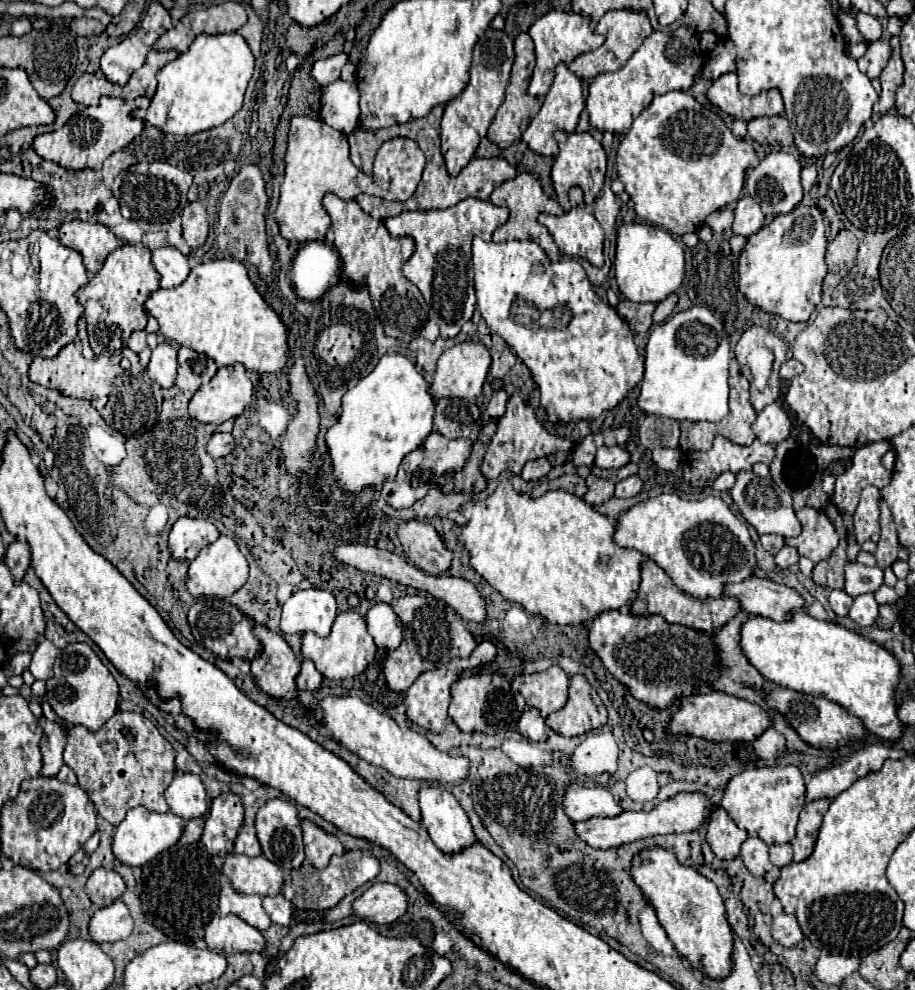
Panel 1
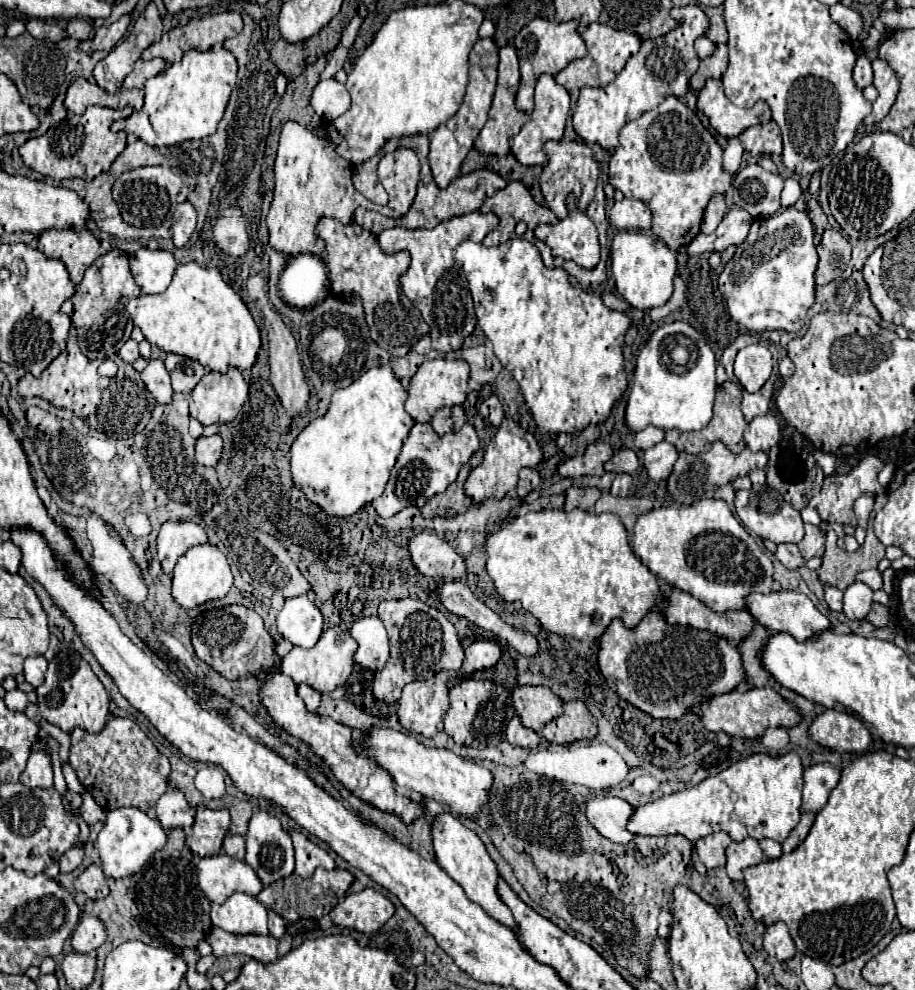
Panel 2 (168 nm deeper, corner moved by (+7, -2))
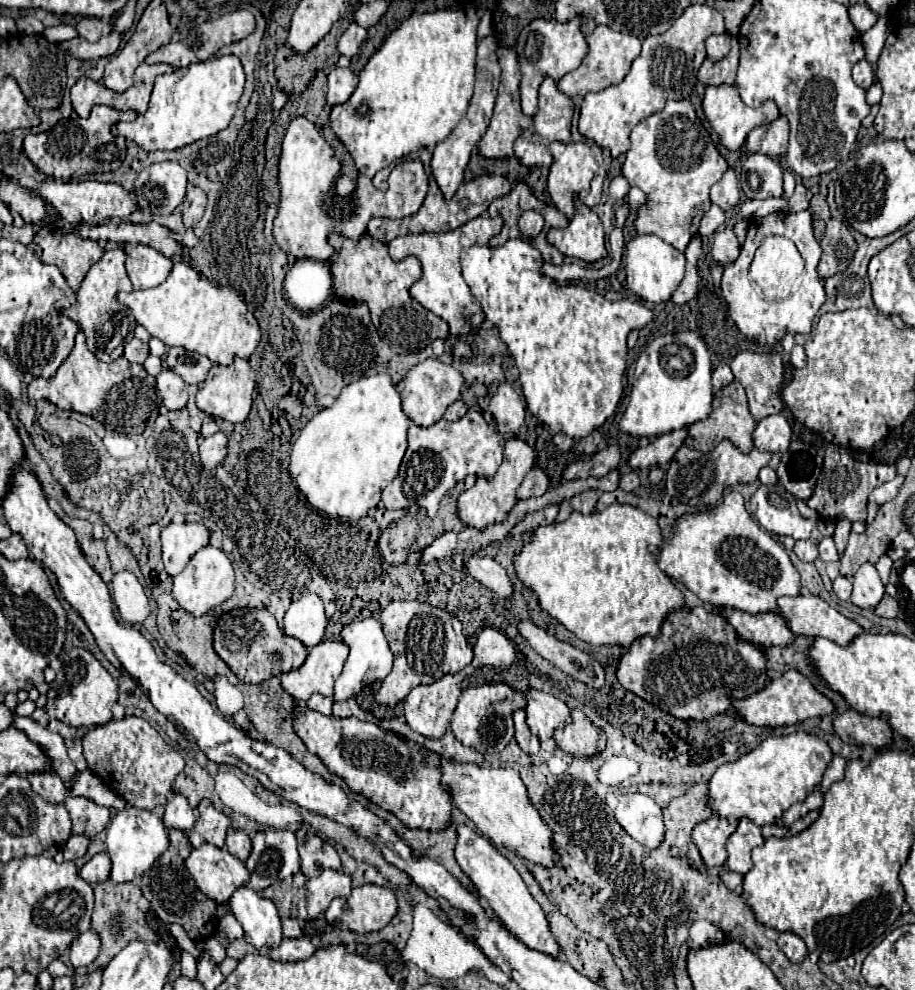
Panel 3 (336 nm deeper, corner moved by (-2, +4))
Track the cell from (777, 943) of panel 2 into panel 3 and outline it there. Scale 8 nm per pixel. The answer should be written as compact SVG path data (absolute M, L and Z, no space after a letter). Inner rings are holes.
M791 931L781 933L777 939L777 945L787 955L787 959L793 963L801 963L807 957L807 947L805 947L803 939Z

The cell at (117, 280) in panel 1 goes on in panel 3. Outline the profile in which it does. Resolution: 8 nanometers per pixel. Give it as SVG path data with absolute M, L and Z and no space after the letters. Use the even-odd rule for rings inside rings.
M121 247L107 249L105 255L85 275L85 281L81 283L81 289L77 291L77 305L65 311L65 315L73 317L79 323L79 327L83 329L89 351L105 363L123 355L123 345L127 339L133 337L131 333L137 327L133 313L117 301L117 293L121 289L133 289L129 275L125 271L125 259L127 259L127 255Z

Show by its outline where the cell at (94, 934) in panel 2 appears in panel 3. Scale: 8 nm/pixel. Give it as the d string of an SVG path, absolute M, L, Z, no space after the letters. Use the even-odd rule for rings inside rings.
M89 929L85 933L81 933L73 943L71 943L71 953L69 953L69 959L73 963L75 969L83 969L87 965L91 965L97 955L101 951L101 937L95 929Z

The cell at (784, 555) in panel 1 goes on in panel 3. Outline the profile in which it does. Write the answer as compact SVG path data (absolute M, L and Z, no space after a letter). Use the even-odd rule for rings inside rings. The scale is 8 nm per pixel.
M805 539L805 541L795 541L793 553L801 559L801 561L815 561L819 557L819 549L817 549L817 539Z

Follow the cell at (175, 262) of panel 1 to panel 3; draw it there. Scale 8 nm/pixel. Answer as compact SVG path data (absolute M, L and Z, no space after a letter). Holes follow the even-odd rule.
M133 245L127 251L127 273L135 289L149 289L161 285L171 269L173 261L147 245Z

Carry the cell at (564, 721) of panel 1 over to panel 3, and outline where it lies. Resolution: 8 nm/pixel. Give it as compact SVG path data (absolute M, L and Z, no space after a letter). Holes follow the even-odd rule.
M581 709L571 711L571 723L557 729L553 739L557 745L573 755L593 755L605 747L605 733L595 727Z

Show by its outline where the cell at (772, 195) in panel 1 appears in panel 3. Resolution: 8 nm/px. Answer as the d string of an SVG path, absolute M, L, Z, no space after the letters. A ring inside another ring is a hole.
M761 153L749 155L743 161L739 181L741 181L741 189L747 195L747 199L769 199L769 197L783 195L783 177L781 177L781 169L779 169L777 161L767 155L761 155ZM751 171L759 173L759 177L761 177L761 187L757 191L749 189L749 183L747 183L747 175Z

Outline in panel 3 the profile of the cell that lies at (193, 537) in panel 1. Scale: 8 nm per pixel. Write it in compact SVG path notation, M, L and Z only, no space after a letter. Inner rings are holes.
M171 523L161 533L163 563L171 577L179 575L187 561L209 543L209 529L203 523Z

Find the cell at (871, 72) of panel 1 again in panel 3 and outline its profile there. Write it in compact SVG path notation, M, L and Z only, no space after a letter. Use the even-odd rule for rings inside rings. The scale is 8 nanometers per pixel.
M861 59L855 67L853 67L853 79L859 87L863 89L869 89L869 85L873 83L875 79L875 71L873 71L873 65L867 61L867 59Z

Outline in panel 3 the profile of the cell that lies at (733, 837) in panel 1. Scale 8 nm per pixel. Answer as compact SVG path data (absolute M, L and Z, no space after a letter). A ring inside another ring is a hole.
M709 817L693 829L693 843L697 845L707 867L719 867L727 861L727 839L735 833L737 823L721 817Z

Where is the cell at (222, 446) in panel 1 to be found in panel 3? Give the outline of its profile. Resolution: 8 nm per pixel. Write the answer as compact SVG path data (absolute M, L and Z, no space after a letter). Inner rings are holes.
M219 431L219 433L211 435L211 437L201 439L199 453L201 453L201 463L207 469L217 467L225 459L225 455L227 455L227 437L225 437L225 433Z

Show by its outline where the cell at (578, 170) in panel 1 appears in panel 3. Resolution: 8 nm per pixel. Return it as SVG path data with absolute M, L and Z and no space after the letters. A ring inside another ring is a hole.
M555 141L549 147L551 155L553 155L553 165L549 171L549 195L553 199L553 205L565 215L565 217L573 217L573 195L577 193L579 199L593 207L599 197L601 197L601 185L605 174L601 175L601 167L605 167L603 155L601 155L601 147L595 145L593 141L583 141L583 143L559 143Z

